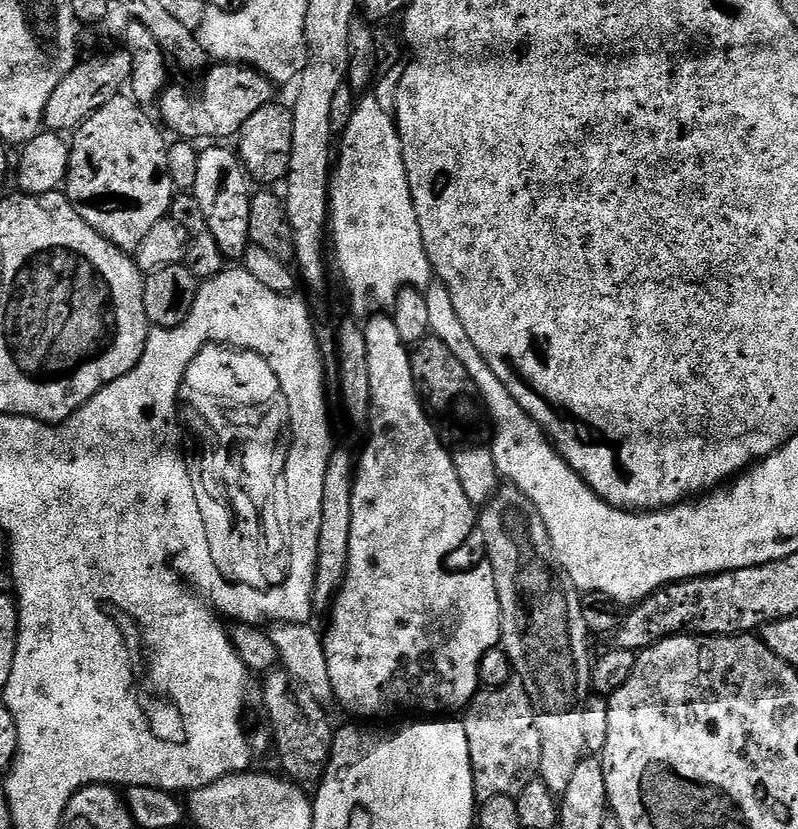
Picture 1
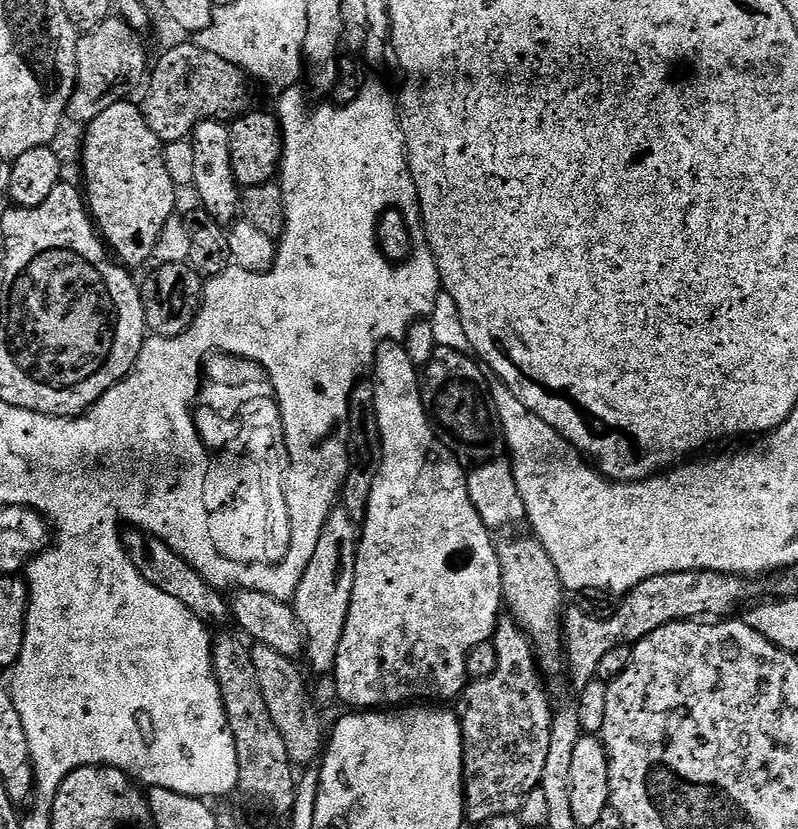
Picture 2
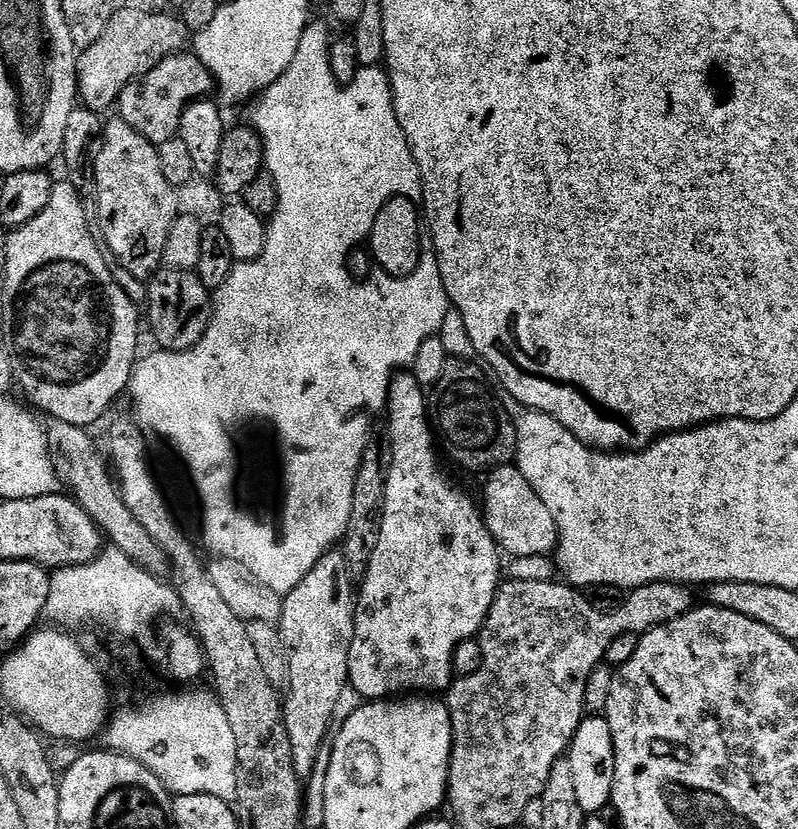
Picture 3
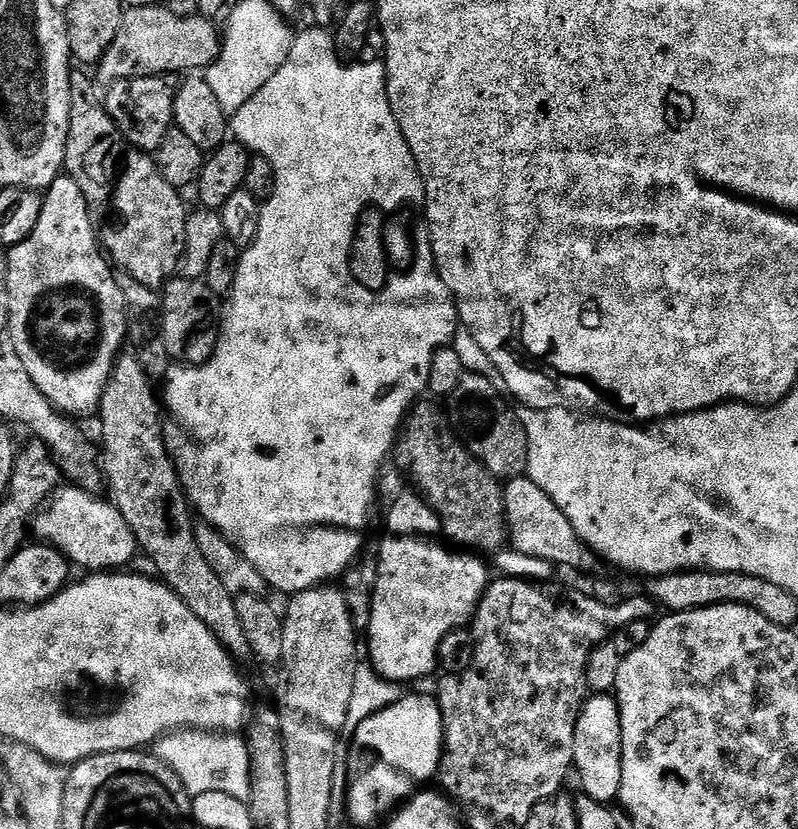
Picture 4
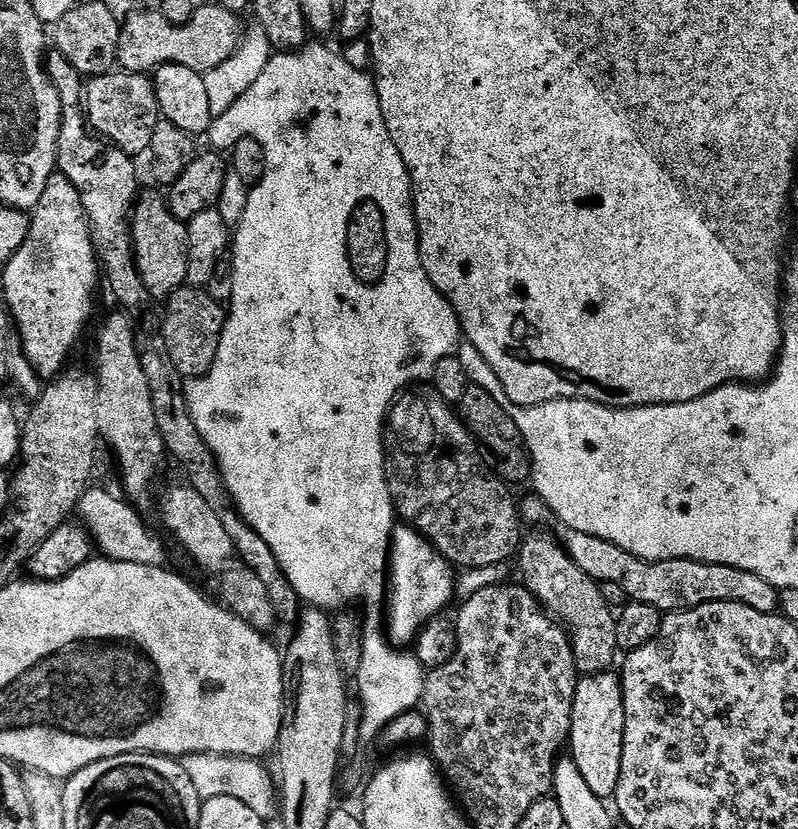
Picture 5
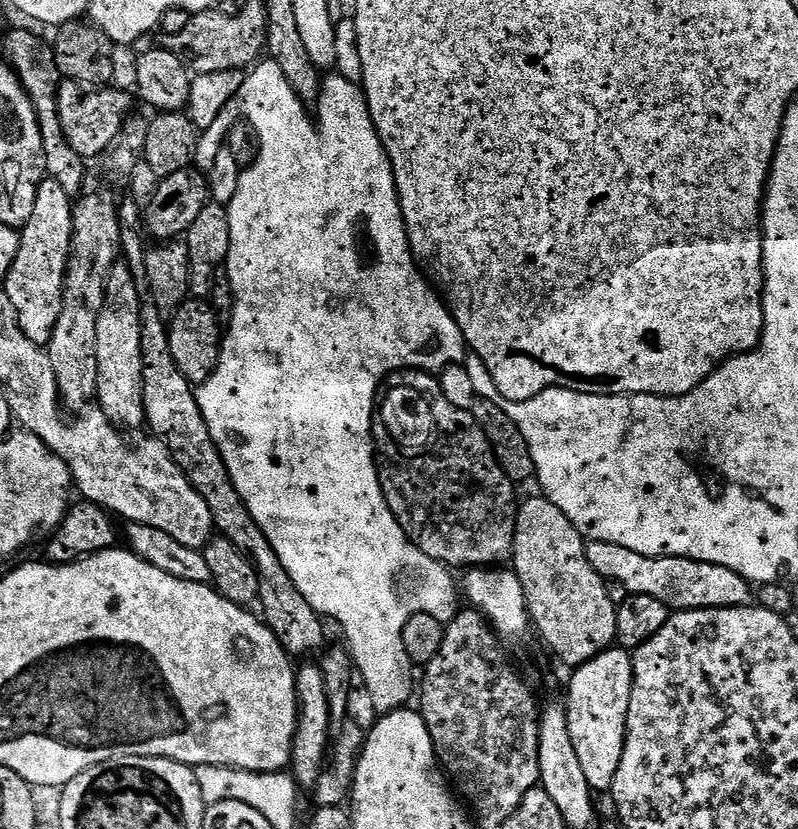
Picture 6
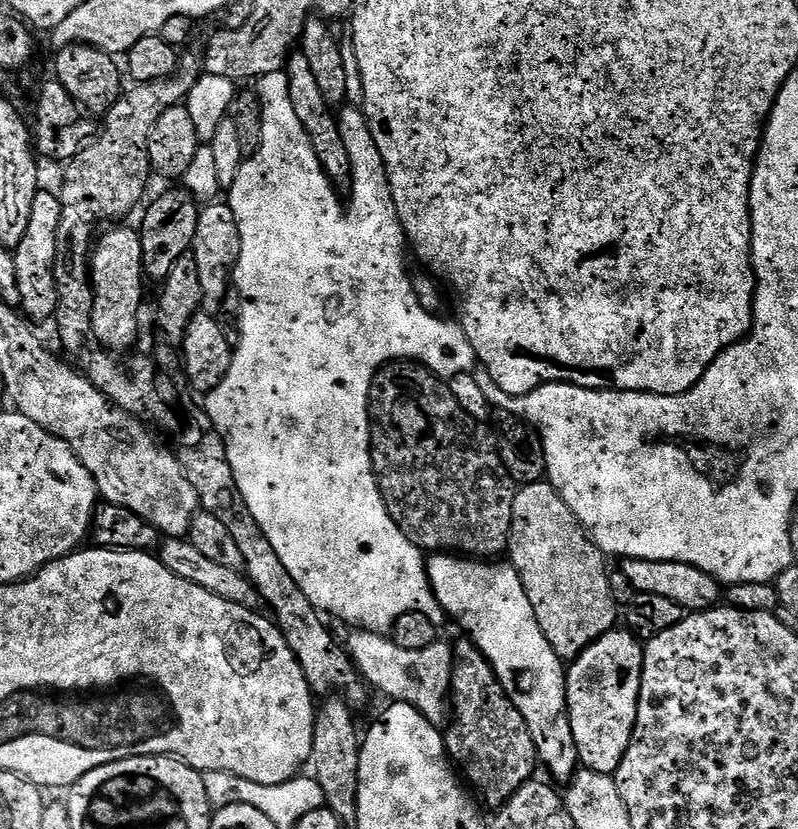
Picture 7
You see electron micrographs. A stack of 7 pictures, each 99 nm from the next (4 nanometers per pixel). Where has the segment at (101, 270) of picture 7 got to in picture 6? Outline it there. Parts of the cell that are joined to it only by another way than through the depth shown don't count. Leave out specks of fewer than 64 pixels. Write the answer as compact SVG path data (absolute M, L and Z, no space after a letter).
M118 262L110 270L106 282L106 298L102 302L102 314L98 318L96 400L100 410L110 417L113 424L125 429L145 427L140 291L134 282L134 274L123 262Z

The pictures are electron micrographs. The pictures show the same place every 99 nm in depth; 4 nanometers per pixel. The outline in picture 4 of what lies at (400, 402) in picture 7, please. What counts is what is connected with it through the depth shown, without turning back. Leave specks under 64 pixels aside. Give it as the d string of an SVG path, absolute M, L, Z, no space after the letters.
M424 403L411 405L402 421L394 444L396 464L412 479L416 487L413 489L435 512L439 531L444 531L456 543L453 545L480 554L495 554L508 540L501 481L471 456L464 441L452 431L445 413Z

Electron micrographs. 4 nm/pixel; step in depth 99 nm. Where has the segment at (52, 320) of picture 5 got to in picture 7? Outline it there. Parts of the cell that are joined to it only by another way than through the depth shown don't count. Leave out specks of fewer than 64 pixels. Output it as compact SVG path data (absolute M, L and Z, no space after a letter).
M37 191L30 222L22 242L14 250L16 257L16 285L20 295L19 307L29 321L53 319L57 306L56 298L56 231L60 225L60 198L55 191Z

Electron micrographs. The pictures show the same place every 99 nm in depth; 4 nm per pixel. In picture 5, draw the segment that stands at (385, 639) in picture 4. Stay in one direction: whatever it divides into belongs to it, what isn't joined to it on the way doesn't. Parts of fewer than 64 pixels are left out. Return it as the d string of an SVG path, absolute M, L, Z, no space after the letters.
M396 526L392 531L392 547L388 551L388 577L386 580L386 635L393 645L408 646L422 629L441 615L440 612L458 592L458 576L446 557L416 529Z

